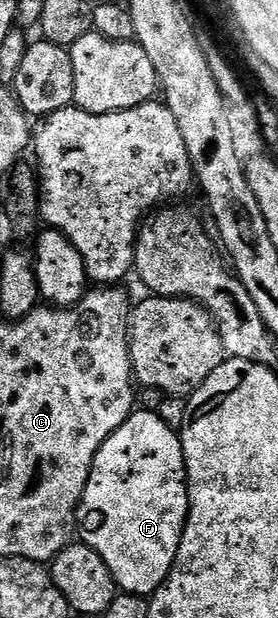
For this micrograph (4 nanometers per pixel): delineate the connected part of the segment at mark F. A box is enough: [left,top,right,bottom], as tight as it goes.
[75,409,189,596]

